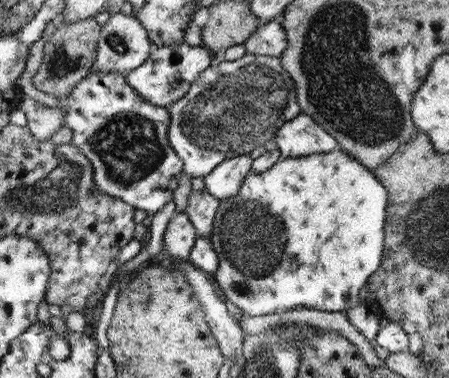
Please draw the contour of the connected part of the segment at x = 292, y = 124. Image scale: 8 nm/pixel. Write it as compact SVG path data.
M303 112L278 130L275 144L280 150L281 159L341 150L334 135L323 130L314 118Z

